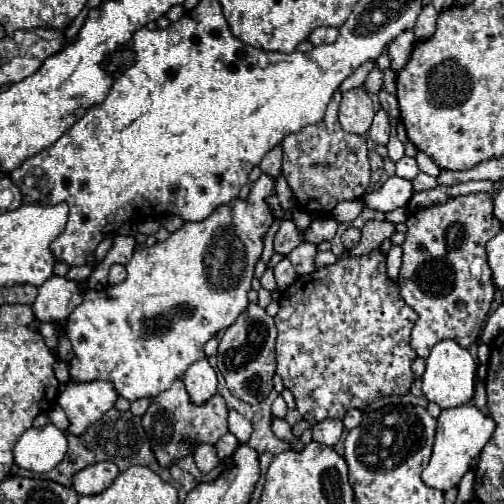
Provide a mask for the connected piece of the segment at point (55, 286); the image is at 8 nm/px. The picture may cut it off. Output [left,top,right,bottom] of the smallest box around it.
[31,276,83,322]

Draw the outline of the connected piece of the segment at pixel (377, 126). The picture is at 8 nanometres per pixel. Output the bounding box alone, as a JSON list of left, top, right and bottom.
[369,108,391,144]

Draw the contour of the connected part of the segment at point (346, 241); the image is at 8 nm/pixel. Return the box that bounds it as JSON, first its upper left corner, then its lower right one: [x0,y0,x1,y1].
[341,228,361,250]

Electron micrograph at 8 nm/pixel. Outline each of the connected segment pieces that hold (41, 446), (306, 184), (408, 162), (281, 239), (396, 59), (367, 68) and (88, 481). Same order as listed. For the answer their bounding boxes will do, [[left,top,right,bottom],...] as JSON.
[[13,426,67,472],[283,92,371,218],[397,156,419,180],[273,220,301,256],[389,28,415,72],[339,60,375,92],[73,462,119,494]]

